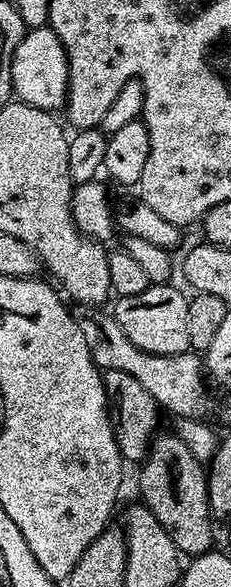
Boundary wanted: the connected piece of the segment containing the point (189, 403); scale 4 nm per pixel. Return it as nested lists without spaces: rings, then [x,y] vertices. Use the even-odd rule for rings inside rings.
[[[111,313],[89,320],[85,323],[85,331],[96,367],[103,371],[129,373],[136,381],[141,381],[141,389],[145,389],[164,412],[171,411],[172,416],[198,419],[203,415],[202,411],[207,407],[208,384],[205,382],[204,360],[196,352],[188,349],[176,355],[149,353],[125,337],[121,325],[117,325]]]

